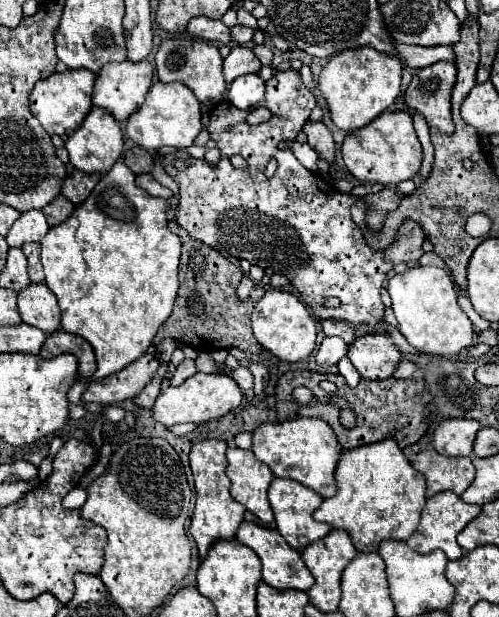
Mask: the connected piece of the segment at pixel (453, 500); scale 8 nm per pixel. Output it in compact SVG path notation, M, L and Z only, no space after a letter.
M441 491L433 497L427 499L425 509L421 513L421 523L417 527L417 531L407 539L407 545L417 551L417 553L431 553L435 549L441 549L449 561L457 561L463 557L463 549L457 545L457 533L465 529L465 525L477 517L481 513L479 505L469 505L465 503L459 495L455 495L453 491Z

